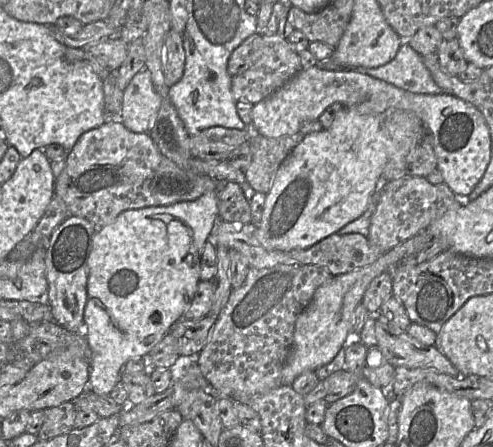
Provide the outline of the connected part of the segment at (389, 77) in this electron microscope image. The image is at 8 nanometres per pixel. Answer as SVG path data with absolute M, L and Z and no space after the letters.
M403 42L394 59L380 67L358 67L351 70L383 80L412 93L431 95L444 93L422 61L422 56L408 42Z

